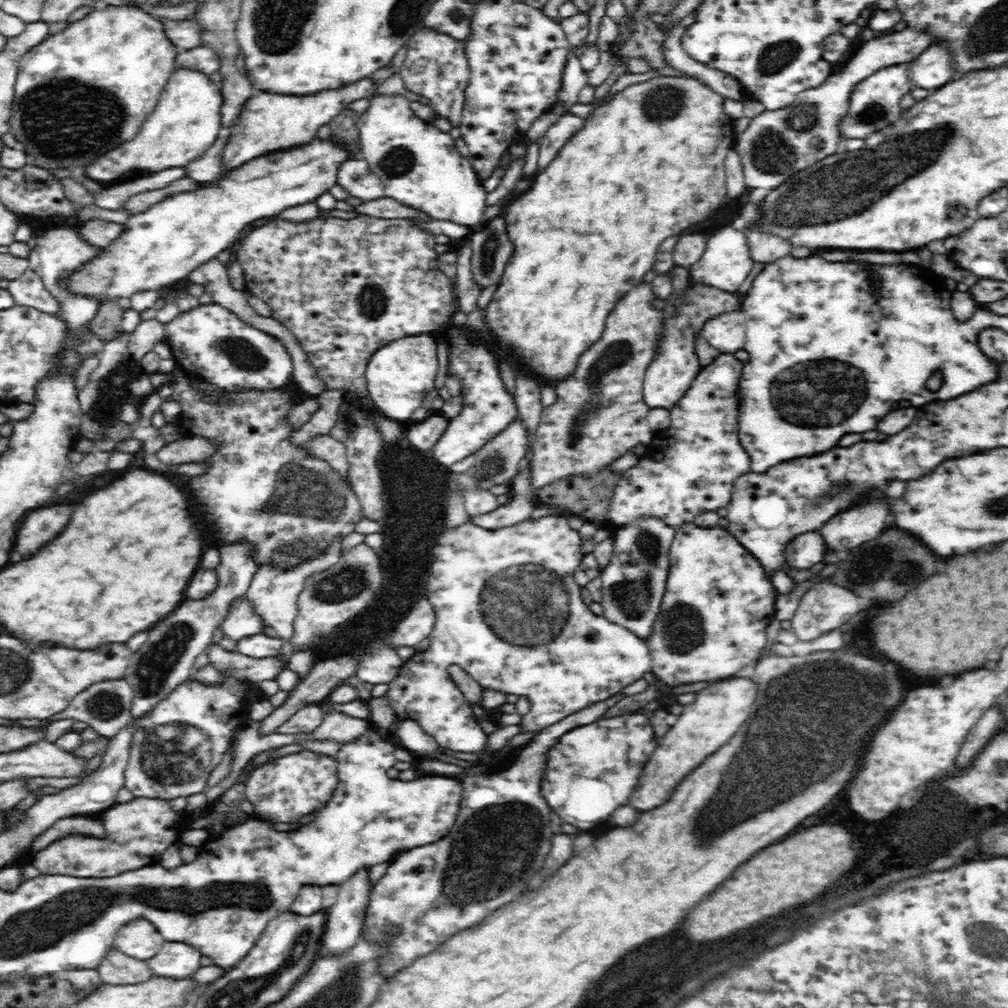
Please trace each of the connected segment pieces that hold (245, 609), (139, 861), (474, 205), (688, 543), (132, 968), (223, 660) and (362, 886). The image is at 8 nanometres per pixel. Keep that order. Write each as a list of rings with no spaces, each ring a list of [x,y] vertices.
[[[244,595],[230,604],[221,629],[226,637],[238,642],[248,636],[262,634],[264,624],[263,619],[255,612],[251,602]]]
[[[134,797],[126,804],[116,803],[114,808],[102,814],[102,824],[106,828],[106,838],[96,840],[90,836],[64,835],[53,840],[46,848],[38,852],[34,866],[43,874],[63,874],[80,878],[110,878],[118,872],[138,870],[148,864],[158,865],[156,858],[170,845],[178,841],[184,830],[184,820],[180,813],[170,810],[166,800]]]
[[[374,95],[368,110],[358,115],[357,128],[360,143],[360,158],[369,163],[369,168],[382,181],[386,197],[393,198],[406,208],[418,209],[434,220],[448,220],[462,226],[476,229],[484,217],[486,191],[469,162],[456,151],[454,141],[448,133],[434,128],[432,122],[420,120],[410,109],[410,102],[404,95]]]
[[[693,522],[684,524],[676,529],[675,537],[670,546],[670,568],[668,580],[666,582],[666,590],[662,601],[662,610],[658,613],[657,620],[653,624],[653,632],[648,638],[644,639],[648,652],[650,653],[654,672],[654,676],[658,680],[662,680],[670,686],[678,686],[678,684],[690,684],[690,682],[702,682],[702,680],[722,680],[728,676],[734,676],[741,668],[744,668],[749,662],[758,659],[758,654],[762,648],[766,647],[767,636],[766,628],[775,618],[775,602],[778,596],[777,591],[771,582],[771,578],[767,576],[766,571],[762,569],[758,559],[744,549],[739,540],[728,530],[722,527],[699,527]]]
[[[114,946],[95,969],[103,984],[114,986],[146,982],[153,975],[147,961],[125,955]]]
[[[210,642],[204,653],[208,655],[210,665],[222,674],[228,673],[239,681],[259,683],[262,680],[275,680],[276,676],[288,668],[286,661],[274,657],[252,658],[237,651],[229,652],[219,644]]]
[[[360,869],[358,872],[339,885],[339,893],[336,902],[326,911],[326,924],[321,940],[321,948],[318,956],[339,955],[352,948],[362,934],[364,918],[366,918],[366,906],[370,900],[370,879],[368,869]]]

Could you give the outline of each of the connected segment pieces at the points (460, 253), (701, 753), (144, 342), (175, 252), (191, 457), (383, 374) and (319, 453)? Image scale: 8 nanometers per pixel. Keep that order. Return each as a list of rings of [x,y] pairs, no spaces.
[[[469,238],[464,239],[464,245],[456,250],[457,253],[457,311],[472,312],[477,308],[480,298],[480,287],[472,276],[471,258],[472,247]]]
[[[744,677],[716,682],[698,692],[696,700],[684,706],[678,722],[658,740],[658,750],[654,750],[654,758],[650,758],[646,770],[642,770],[640,784],[630,798],[630,804],[636,810],[652,810],[654,806],[662,804],[660,800],[664,800],[684,776],[689,776],[706,756],[714,754],[738,732],[738,728],[750,716],[750,706],[754,704],[756,694],[756,681]]]
[[[156,318],[150,320],[140,320],[138,326],[129,334],[128,352],[130,358],[140,361],[144,354],[152,351],[156,343],[166,343],[166,331],[164,324]]]
[[[316,137],[310,146],[300,145],[298,150],[286,150],[286,154],[254,158],[254,162],[248,162],[246,166],[242,166],[242,170],[234,170],[234,174],[226,174],[226,178],[210,178],[194,192],[178,192],[174,196],[168,196],[166,200],[150,206],[146,212],[130,215],[123,223],[123,234],[109,247],[100,249],[94,258],[82,262],[78,270],[63,279],[62,286],[67,292],[74,293],[74,296],[90,297],[102,304],[122,297],[130,298],[138,291],[168,290],[177,284],[186,283],[194,269],[213,260],[222,250],[231,249],[238,240],[240,230],[254,220],[277,216],[293,206],[314,202],[322,194],[329,192],[337,184],[336,176],[341,165],[350,158],[353,157],[344,145]]]
[[[182,438],[164,446],[158,452],[158,460],[164,464],[188,464],[202,462],[202,458],[210,458],[214,454],[214,446],[206,442],[206,438]]]
[[[433,334],[404,337],[382,346],[368,361],[365,370],[367,389],[379,414],[394,420],[408,420],[422,406],[428,392],[434,388],[438,372],[437,338]]]
[[[318,435],[309,443],[303,444],[303,447],[316,458],[325,459],[333,470],[337,470],[337,474],[340,474],[341,478],[348,479],[349,462],[343,442],[335,440],[330,435]]]

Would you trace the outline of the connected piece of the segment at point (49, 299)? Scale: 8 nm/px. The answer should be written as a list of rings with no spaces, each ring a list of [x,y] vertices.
[[[30,268],[20,278],[10,280],[8,291],[14,297],[16,305],[29,306],[59,316],[59,302],[46,290],[38,273]]]

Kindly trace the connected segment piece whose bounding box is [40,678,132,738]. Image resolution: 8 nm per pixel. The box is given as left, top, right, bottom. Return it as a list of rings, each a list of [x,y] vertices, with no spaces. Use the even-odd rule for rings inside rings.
[[[124,678],[95,682],[88,689],[78,693],[62,712],[44,719],[40,727],[47,728],[54,722],[70,719],[72,722],[84,722],[88,727],[94,728],[98,734],[111,738],[131,722],[130,701],[132,701],[132,690]]]

